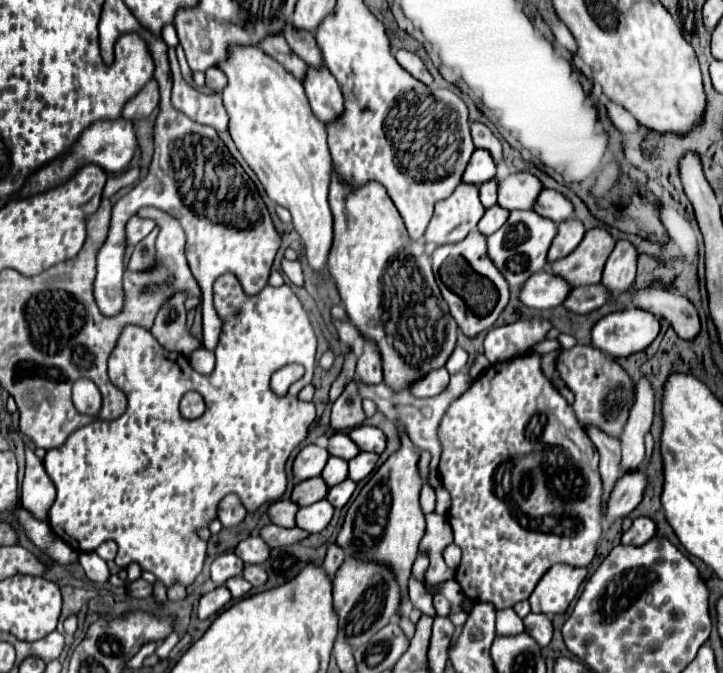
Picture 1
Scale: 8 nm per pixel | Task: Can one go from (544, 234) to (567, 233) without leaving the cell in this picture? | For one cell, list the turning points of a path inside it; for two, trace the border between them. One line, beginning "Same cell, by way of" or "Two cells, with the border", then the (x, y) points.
Two cells, with the border (549, 265), (547, 257), (550, 251), (550, 246), (552, 245), (554, 238), (556, 238), (556, 236), (558, 235), (558, 225)

